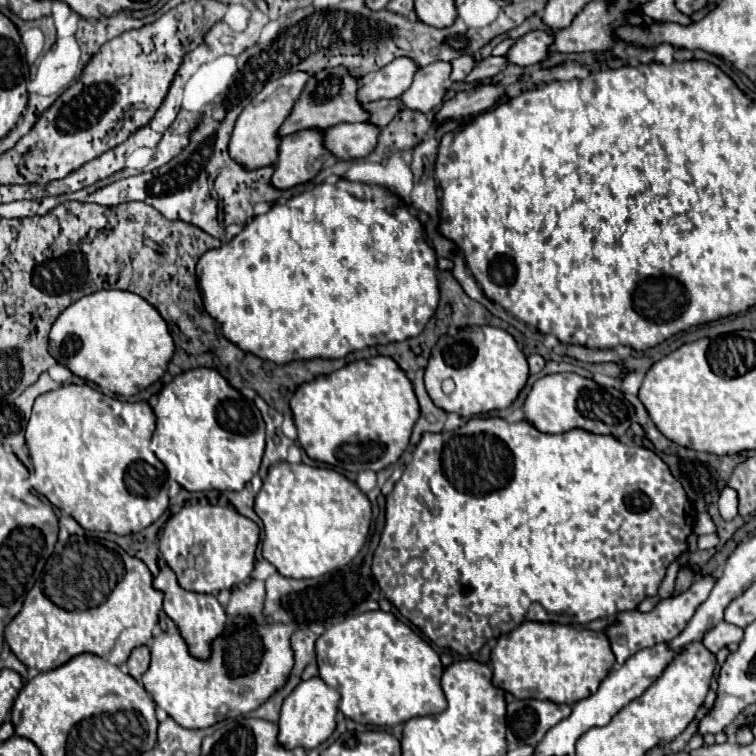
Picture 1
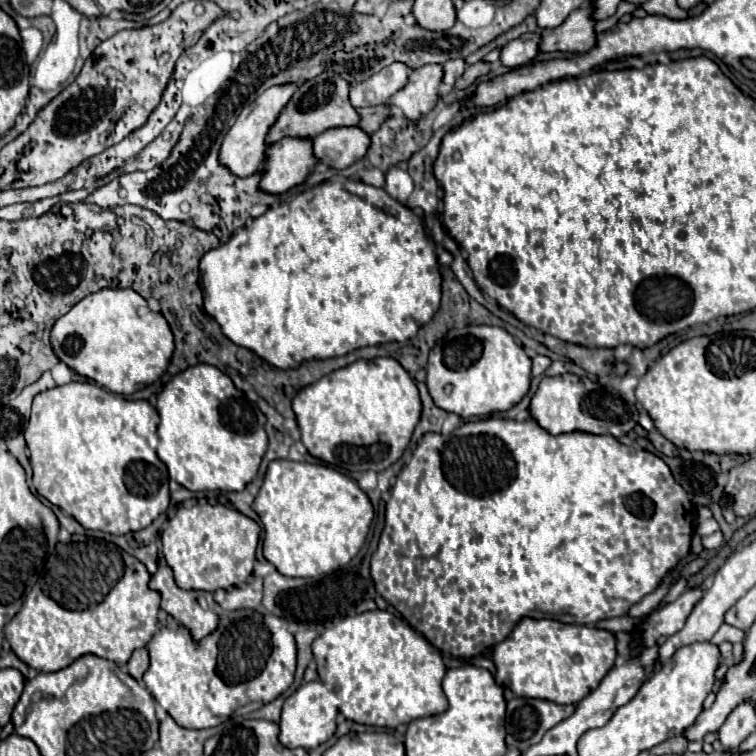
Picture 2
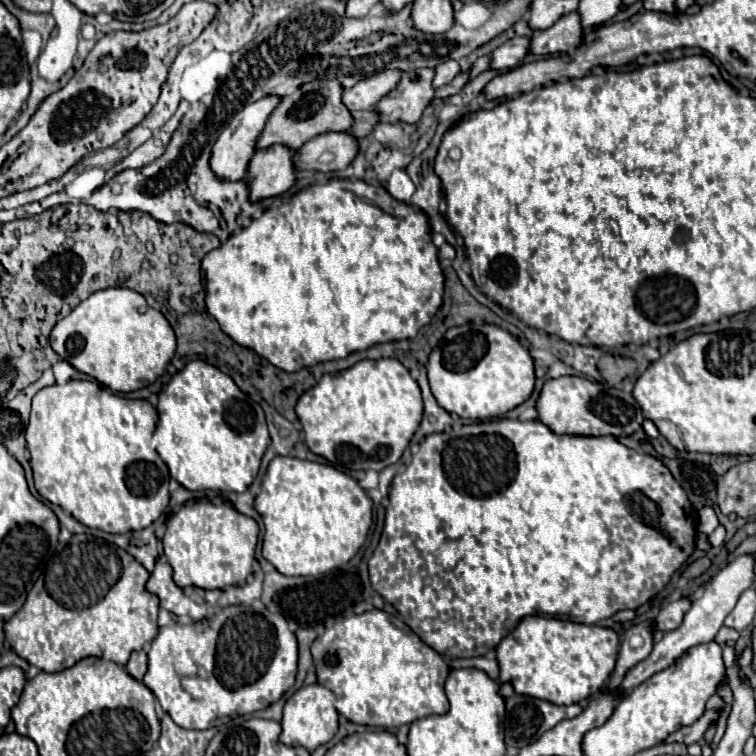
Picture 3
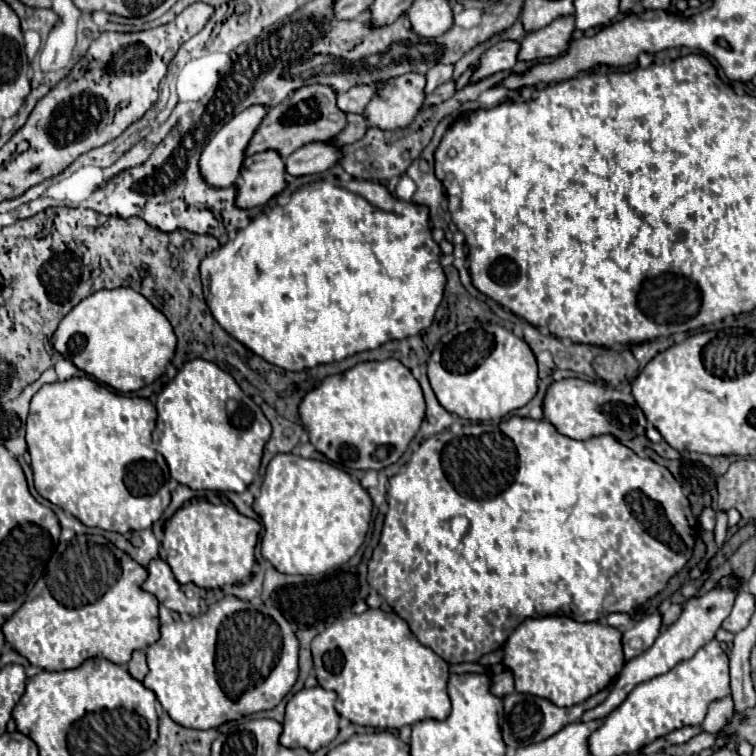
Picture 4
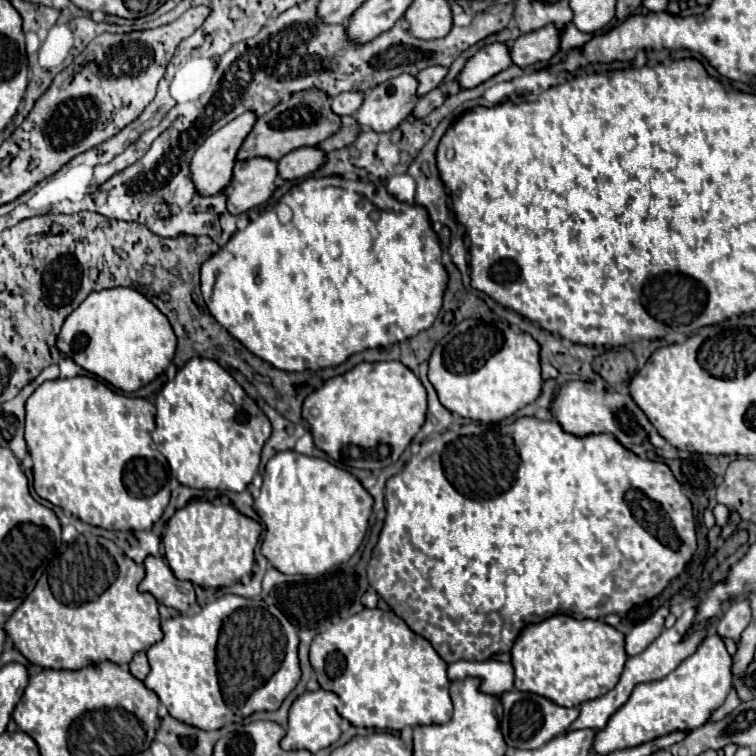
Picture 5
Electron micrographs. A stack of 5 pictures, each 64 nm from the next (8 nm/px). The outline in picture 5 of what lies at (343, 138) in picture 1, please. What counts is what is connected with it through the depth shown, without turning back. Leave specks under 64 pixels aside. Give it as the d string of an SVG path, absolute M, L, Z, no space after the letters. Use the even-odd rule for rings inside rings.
M298 148L296 152L290 152L288 156L282 156L278 160L278 176L284 180L298 180L314 170L318 170L326 162L326 154L318 148Z

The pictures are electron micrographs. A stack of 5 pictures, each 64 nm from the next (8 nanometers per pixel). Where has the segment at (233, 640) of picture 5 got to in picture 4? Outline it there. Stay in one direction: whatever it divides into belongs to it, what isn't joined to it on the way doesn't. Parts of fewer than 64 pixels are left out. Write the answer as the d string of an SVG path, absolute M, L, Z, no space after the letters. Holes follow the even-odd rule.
M224 596L222 600L218 600L212 606L208 606L206 612L190 618L188 622L178 620L178 622L172 622L172 624L162 624L160 632L162 632L160 640L154 642L152 646L148 646L146 654L148 654L150 672L146 674L142 684L156 694L156 698L162 704L162 708L172 716L172 720L176 720L178 724L184 724L186 728L196 728L196 730L218 728L224 722L230 722L230 720L236 720L236 718L242 718L242 716L248 716L248 714L254 714L254 712L260 712L260 710L272 710L272 708L276 708L282 702L282 698L292 690L292 686L298 680L298 638L296 638L290 622L276 608L266 608L264 604L256 604L254 606L252 602L240 600L236 596Z

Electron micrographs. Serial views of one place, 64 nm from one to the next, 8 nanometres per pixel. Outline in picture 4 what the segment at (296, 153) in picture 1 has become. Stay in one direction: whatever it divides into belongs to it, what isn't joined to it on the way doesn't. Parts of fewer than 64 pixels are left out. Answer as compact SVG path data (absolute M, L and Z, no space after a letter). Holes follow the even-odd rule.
M260 152L244 158L240 168L240 178L236 182L236 206L246 210L266 204L272 196L286 186L284 158L276 152Z

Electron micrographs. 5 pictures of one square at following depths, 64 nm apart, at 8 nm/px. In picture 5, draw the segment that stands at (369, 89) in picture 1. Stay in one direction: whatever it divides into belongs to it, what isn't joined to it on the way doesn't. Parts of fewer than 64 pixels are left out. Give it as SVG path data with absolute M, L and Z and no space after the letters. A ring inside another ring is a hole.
M342 92L330 100L330 108L338 116L354 116L356 110L362 106L362 100L364 94L360 92Z

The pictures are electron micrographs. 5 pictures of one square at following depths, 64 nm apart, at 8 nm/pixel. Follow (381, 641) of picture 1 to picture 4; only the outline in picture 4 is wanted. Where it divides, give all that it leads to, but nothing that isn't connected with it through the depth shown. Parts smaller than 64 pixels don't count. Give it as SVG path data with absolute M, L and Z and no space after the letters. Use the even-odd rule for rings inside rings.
M368 608L362 614L338 616L326 624L329 626L324 632L312 640L312 660L318 684L338 694L338 716L344 716L354 724L380 730L398 730L406 724L416 724L428 718L446 720L450 716L450 698L446 692L448 664L432 652L432 648L420 644L400 616Z

